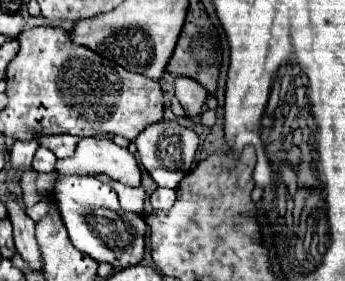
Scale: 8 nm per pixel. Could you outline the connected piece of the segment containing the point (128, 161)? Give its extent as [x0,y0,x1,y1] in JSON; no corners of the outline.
[58,138,140,186]

